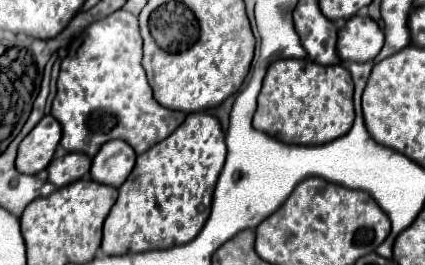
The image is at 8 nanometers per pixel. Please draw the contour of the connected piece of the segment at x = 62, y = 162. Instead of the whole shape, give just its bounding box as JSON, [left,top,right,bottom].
[48,152,90,188]

